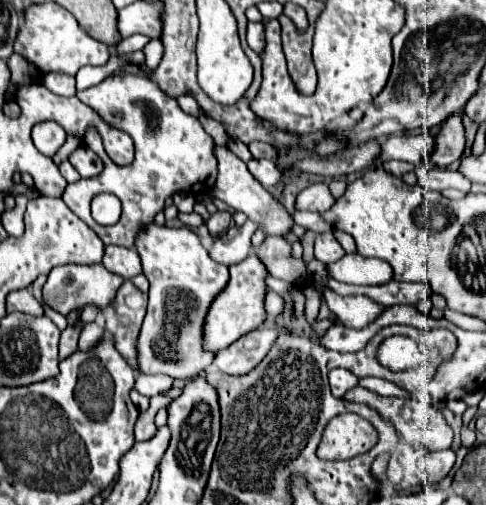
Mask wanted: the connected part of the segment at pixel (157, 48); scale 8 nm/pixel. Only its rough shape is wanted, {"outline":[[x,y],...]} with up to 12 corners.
{"outline":[[150,39],[144,47],[146,65],[158,67],[162,61],[162,41]]}

